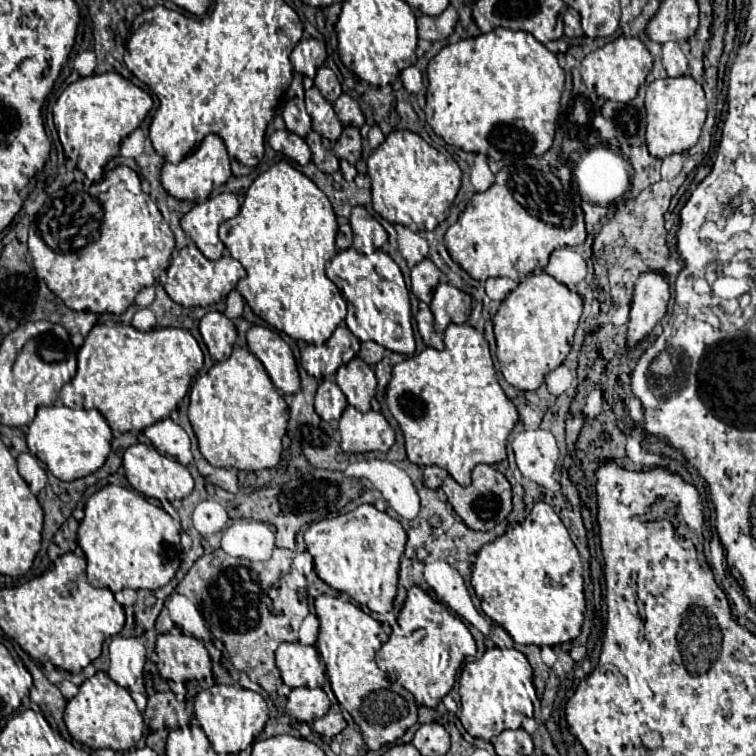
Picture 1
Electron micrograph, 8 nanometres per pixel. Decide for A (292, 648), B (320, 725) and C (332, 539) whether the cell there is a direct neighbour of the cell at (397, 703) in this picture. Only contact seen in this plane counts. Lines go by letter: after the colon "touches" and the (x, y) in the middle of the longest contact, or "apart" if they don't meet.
A: touches (322, 662)
B: touches (343, 709)
C: touches (351, 600)

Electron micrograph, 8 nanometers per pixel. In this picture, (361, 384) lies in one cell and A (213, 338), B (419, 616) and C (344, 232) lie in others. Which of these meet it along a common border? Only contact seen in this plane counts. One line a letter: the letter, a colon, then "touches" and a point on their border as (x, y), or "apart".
A: apart
B: apart
C: apart

